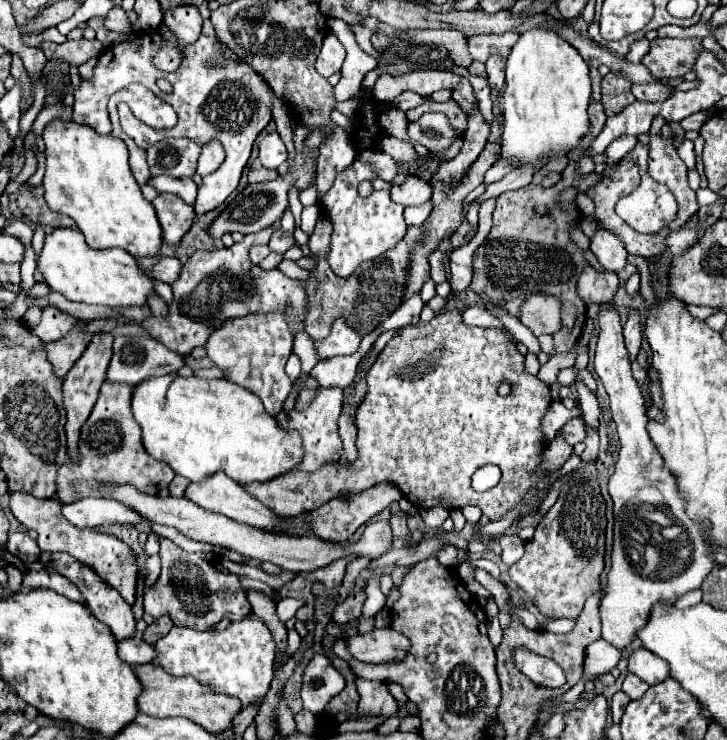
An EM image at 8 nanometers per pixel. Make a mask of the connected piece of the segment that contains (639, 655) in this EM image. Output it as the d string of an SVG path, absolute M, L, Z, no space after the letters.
M635 649L629 655L627 669L629 673L635 673L637 677L641 677L647 685L655 685L669 677L669 665L647 649Z

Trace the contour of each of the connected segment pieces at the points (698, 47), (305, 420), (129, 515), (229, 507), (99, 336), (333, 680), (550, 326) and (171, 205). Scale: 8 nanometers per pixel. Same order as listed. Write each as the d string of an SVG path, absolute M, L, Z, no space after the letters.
M655 39L651 51L643 57L643 65L655 79L683 77L693 69L695 59L701 55L703 45L697 39Z
M319 387L311 407L307 411L281 411L275 419L279 423L281 429L285 431L297 431L301 435L301 445L303 445L303 459L301 463L293 469L293 471L305 471L305 473L315 473L317 469L321 469L323 465L329 463L337 463L339 457L343 455L343 441L339 437L339 415L341 415L341 407L343 407L343 393L337 387Z
M87 497L75 503L63 505L63 515L79 529L95 529L107 523L135 525L135 527L139 527L141 523L149 523L149 519L139 515L135 509L115 499Z
M221 471L219 473L213 473L209 477L205 477L203 481L199 483L189 483L187 489L185 489L185 497L213 513L219 513L219 515L225 515L233 521L239 521L239 523L245 523L245 525L253 525L253 527L259 527L259 529L265 529L265 531L279 531L277 529L277 515L267 509L265 505L261 505L255 497L251 497L237 481L229 479L227 475L223 475Z
M95 333L91 343L87 345L85 353L77 359L77 363L69 369L69 373L65 375L65 381L63 381L63 403L65 403L66 411L66 424L65 433L67 437L67 445L69 445L69 451L71 451L71 457L75 457L75 447L77 447L77 439L79 439L79 429L81 425L87 421L89 413L91 413L91 407L95 405L97 401L97 393L99 393L99 387L101 383L105 381L105 371L107 371L107 365L109 365L109 359L111 359L111 345L113 345L113 335L111 333Z
M315 653L303 671L301 699L303 709L321 715L327 703L345 687L343 675L329 663L325 655Z
M535 293L531 297L527 297L521 305L521 311L519 311L519 321L531 329L531 333L535 337L547 333L547 335L555 335L559 329L561 329L561 301L559 297L553 297L553 295L543 295L543 293Z
M169 193L155 197L153 207L157 211L157 219L161 223L165 243L177 247L183 235L191 229L191 223L195 217L193 207L181 201L177 195L169 195Z

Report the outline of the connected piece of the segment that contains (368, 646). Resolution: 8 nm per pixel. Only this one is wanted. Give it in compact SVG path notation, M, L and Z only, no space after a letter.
M373 629L371 633L365 633L365 635L353 635L347 639L349 643L349 651L351 655L355 655L359 661L367 661L367 663L401 663L407 653L409 653L409 639L395 631L395 629Z

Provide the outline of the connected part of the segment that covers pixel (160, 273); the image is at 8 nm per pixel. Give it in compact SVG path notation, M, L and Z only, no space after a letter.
M159 257L157 263L153 265L153 271L151 271L151 277L157 279L157 281L165 281L165 283L173 283L177 277L179 277L179 271L181 271L181 263L179 259L175 257Z

